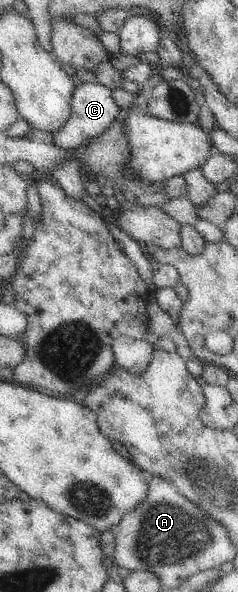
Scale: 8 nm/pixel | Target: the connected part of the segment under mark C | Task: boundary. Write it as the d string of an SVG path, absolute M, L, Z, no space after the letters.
M98 83L83 84L76 92L73 104L74 110L67 125L64 125L59 132L54 134L54 142L61 149L76 153L83 147L90 145L96 139L99 139L113 125L113 122L123 111L116 100L114 100L114 90L108 86Z

